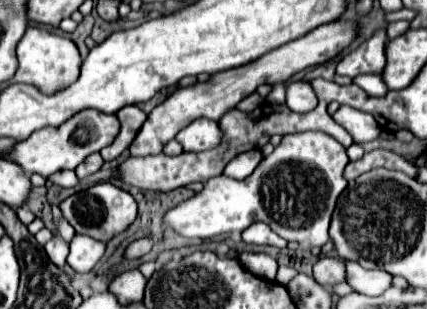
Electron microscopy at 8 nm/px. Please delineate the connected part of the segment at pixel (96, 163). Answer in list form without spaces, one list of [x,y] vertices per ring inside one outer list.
[[[95,152],[95,154],[87,156],[87,160],[85,160],[81,166],[77,166],[75,172],[77,172],[79,180],[84,180],[89,174],[95,174],[101,166],[103,166],[103,158],[101,158],[99,152]]]

